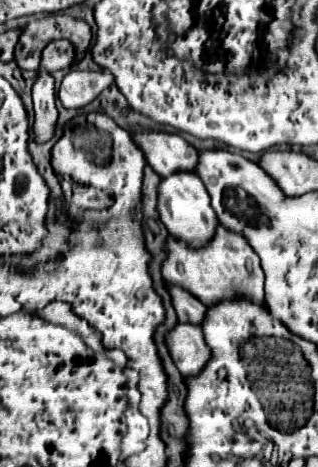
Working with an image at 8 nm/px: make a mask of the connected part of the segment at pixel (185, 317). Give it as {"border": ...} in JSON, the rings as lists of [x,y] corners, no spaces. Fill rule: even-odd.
{"border":[[[165,283],[169,295],[171,295],[171,301],[173,301],[173,307],[177,311],[177,317],[181,323],[193,323],[193,325],[201,325],[201,317],[205,315],[207,307],[195,297],[191,295],[189,291],[185,291],[183,287],[179,285],[171,285],[171,283]]]}

